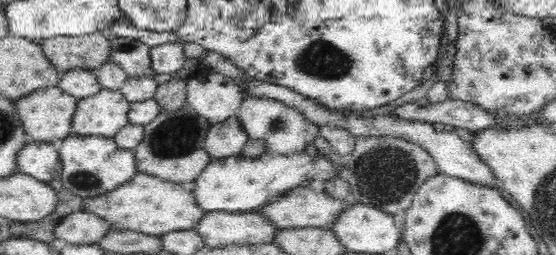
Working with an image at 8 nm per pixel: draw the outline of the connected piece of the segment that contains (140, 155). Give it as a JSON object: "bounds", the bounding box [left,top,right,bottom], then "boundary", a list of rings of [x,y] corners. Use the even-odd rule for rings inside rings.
{"bounds":[134,103,213,183],"boundary":[[[185,103],[177,110],[167,110],[149,124],[144,125],[144,137],[139,146],[134,148],[137,164],[141,173],[151,174],[171,182],[192,183],[211,164],[213,160],[205,148],[205,141],[212,122],[201,116],[189,103]]]}

